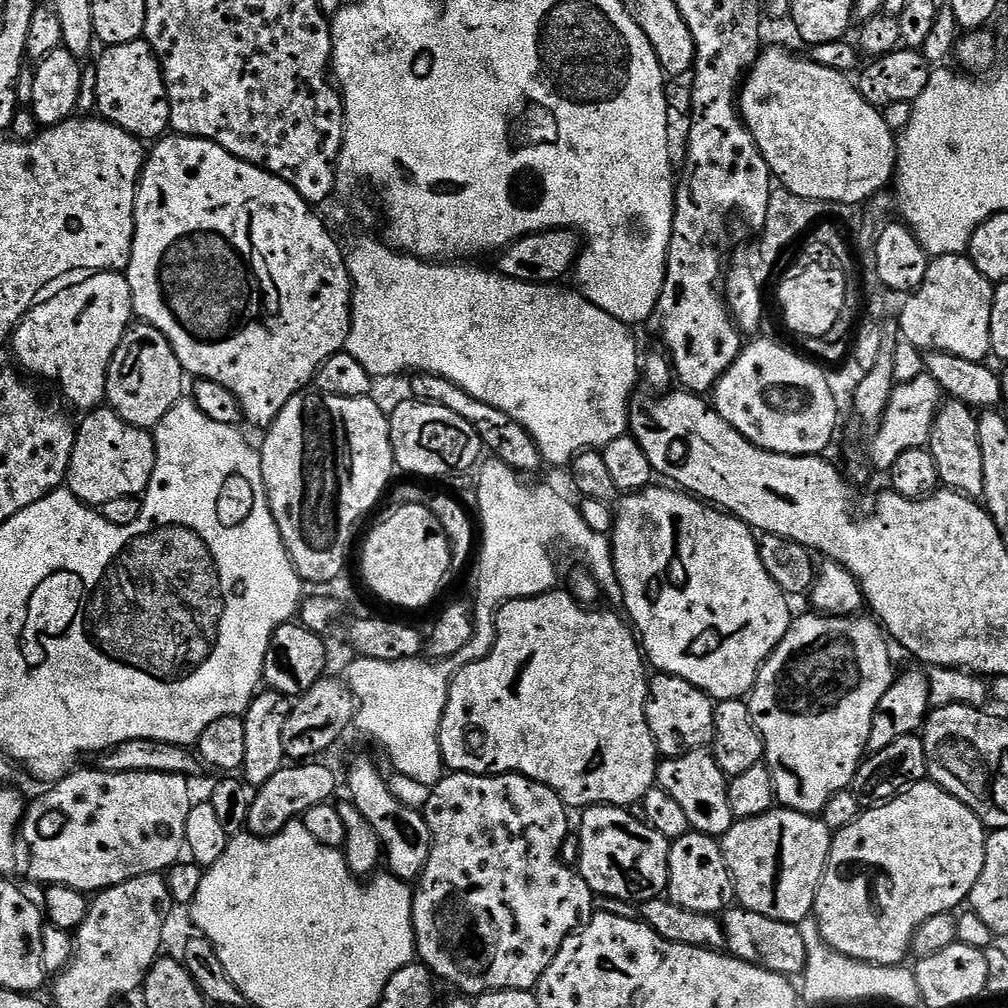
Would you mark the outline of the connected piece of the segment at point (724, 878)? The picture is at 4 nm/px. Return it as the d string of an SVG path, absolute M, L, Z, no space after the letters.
M689 830L682 838L671 841L666 896L672 903L682 906L682 910L707 916L716 916L733 907L736 887L717 837Z

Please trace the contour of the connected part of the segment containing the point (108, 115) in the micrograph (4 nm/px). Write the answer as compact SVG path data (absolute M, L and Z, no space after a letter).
M143 38L125 44L113 44L103 51L100 60L95 61L98 74L96 107L99 115L141 141L152 142L163 137L170 128L170 106L164 85L164 71L160 69L156 51Z

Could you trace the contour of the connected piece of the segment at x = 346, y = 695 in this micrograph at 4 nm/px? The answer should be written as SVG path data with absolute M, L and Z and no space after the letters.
M325 678L305 692L292 705L292 712L282 726L282 750L292 762L308 762L320 758L324 751L343 734L353 727L356 718L356 699L343 679Z

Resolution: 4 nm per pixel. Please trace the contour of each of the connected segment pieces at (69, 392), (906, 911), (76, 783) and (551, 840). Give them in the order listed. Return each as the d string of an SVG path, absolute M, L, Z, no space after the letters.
M93 272L77 280L80 280L77 284L72 284L61 292L53 291L49 300L44 298L32 305L32 309L21 318L20 325L12 333L10 352L15 363L25 373L33 372L44 380L53 380L64 391L65 401L68 399L76 408L95 410L105 403L108 367L128 325L134 320L132 295L127 275L118 272Z
M931 782L913 784L912 787L904 789L899 796L893 796L891 800L886 800L883 804L865 807L858 819L850 822L850 826L839 829L833 835L832 849L816 891L816 907L814 909L816 925L820 928L822 938L831 948L838 950L838 954L846 954L862 964L903 965L907 961L904 959L909 959L916 928L922 926L922 922L926 922L926 918L930 918L934 914L952 912L961 907L961 905L959 906L960 903L963 905L967 901L968 895L972 893L974 882L978 882L978 874L982 874L985 858L986 829L979 818L964 803L958 798L954 798L939 784Z
M73 770L68 773L62 780L55 781L51 785L49 792L44 792L36 801L32 800L27 805L27 812L24 815L22 823L22 844L26 849L26 872L37 880L43 886L66 886L72 888L76 892L85 894L99 894L105 888L113 888L122 882L126 882L130 878L138 878L146 874L154 874L155 872L163 873L164 868L168 868L176 859L179 858L180 852L185 851L184 835L186 834L186 818L190 814L194 803L192 797L192 788L189 777L175 776L174 774L158 774L157 772L131 772L130 774L110 774L93 770L93 772L80 772L81 770Z
M452 772L445 775L444 779L438 781L429 791L428 800L422 811L424 821L428 823L430 843L424 873L414 884L412 921L416 935L416 950L424 967L432 973L437 981L445 980L446 983L453 984L457 988L457 993L468 998L483 996L485 992L505 992L507 988L535 989L542 974L548 968L549 962L557 956L562 942L587 924L595 911L593 908L596 896L590 890L589 884L573 867L561 866L559 862L560 847L570 834L569 809L560 801L560 796L554 790L550 790L545 784L539 784L536 780L527 780L525 776L519 774L475 776L472 772Z

